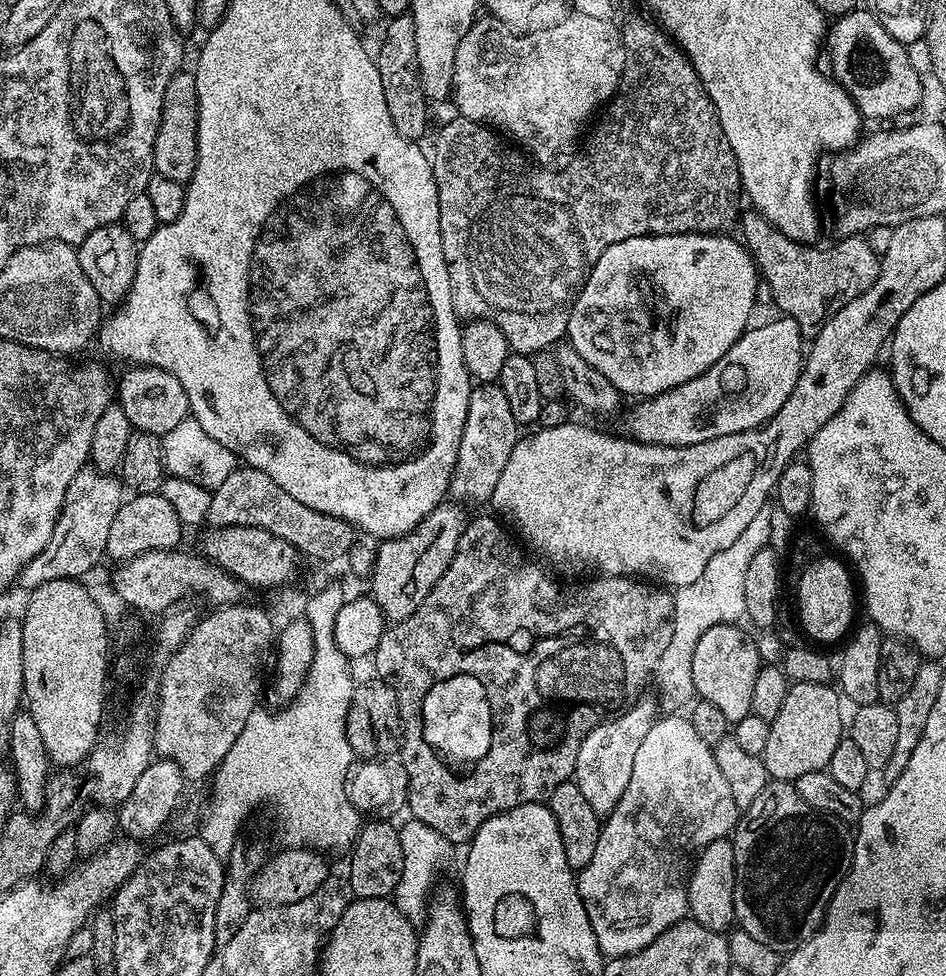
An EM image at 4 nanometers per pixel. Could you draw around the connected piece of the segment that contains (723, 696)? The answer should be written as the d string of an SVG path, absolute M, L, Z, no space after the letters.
M739 623L710 626L710 630L698 638L698 646L694 646L696 696L712 703L732 726L752 715L750 702L754 698L754 682L762 666L755 639L748 637L740 627Z

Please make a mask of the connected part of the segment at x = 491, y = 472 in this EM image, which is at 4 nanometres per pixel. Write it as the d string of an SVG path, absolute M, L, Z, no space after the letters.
M496 382L475 385L470 396L470 406L467 407L466 424L463 426L462 438L459 442L455 470L452 471L449 488L451 495L458 500L491 499L512 448L520 439L518 432L520 426L514 420L504 390Z

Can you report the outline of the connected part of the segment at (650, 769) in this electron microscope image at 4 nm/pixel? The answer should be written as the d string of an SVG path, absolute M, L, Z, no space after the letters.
M668 715L672 716L657 719L650 726L650 734L642 738L642 746L634 754L634 770L626 785L626 794L618 798L618 806L601 823L598 847L576 878L582 906L586 906L586 918L590 918L594 938L598 938L605 958L629 956L650 946L658 934L689 915L690 860L676 856L676 852L695 853L710 842L725 839L735 829L738 819L734 794L730 794L726 778L718 771L718 762L714 762L713 745L698 738L687 715Z

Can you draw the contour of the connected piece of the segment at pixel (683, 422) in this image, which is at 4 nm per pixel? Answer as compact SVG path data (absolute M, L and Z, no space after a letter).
M783 314L777 315L777 320L769 324L749 327L743 336L714 362L698 378L690 378L690 382L682 382L682 386L674 386L657 396L641 399L633 406L630 414L624 420L624 428L629 437L639 440L641 444L657 444L681 448L694 446L698 442L710 442L712 438L722 438L722 434L738 434L750 432L754 428L768 423L768 420L778 410L782 410L782 402L790 398L794 386L800 377L800 369L804 366L806 355L806 337L801 332L794 318Z

